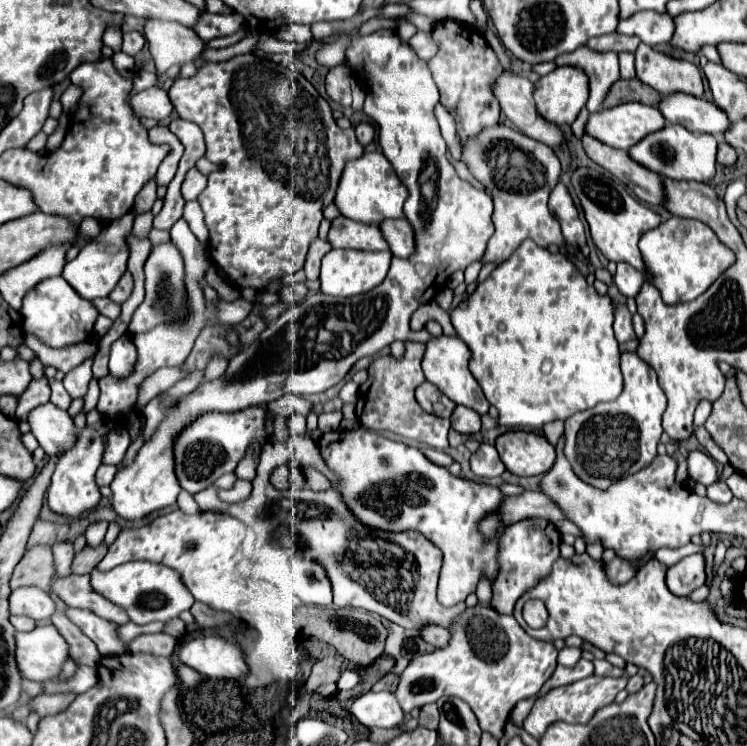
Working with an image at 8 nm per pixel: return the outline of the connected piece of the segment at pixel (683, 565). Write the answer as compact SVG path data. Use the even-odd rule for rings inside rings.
M702 554L688 556L678 564L670 566L666 572L666 586L676 596L688 596L692 590L704 586L704 558Z

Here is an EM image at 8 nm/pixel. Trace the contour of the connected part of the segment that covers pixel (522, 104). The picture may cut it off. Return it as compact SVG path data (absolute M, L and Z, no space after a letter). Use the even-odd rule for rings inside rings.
M504 70L502 76L492 84L492 92L496 94L502 112L520 132L548 146L560 146L564 142L560 128L536 114L532 82L528 78Z

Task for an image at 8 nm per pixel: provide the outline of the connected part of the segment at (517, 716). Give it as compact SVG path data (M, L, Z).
M530 698L520 700L520 702L514 706L514 710L512 710L512 720L514 720L518 726L522 726L522 720L526 718L528 712L530 712Z

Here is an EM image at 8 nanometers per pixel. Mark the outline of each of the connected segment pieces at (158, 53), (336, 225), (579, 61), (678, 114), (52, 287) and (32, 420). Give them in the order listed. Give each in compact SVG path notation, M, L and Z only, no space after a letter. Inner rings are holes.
M146 20L144 36L160 76L174 64L182 66L186 62L196 62L206 48L206 42L194 30L178 22Z
M344 216L332 220L328 242L332 248L354 248L354 250L386 250L388 244L376 224L362 224Z
M582 46L570 54L558 56L556 64L584 70L584 74L588 76L588 102L586 102L588 112L598 112L610 86L616 80L620 80L620 66L616 52L600 54L596 50L588 50L588 46Z
M690 94L662 96L658 110L670 124L682 124L690 132L724 134L730 126L726 114L706 98L692 98Z
M60 276L48 278L40 282L36 288L32 288L26 294L20 312L24 318L24 330L28 334L34 334L40 342L44 342L50 348L66 348L88 340L88 336L92 334L94 322L98 318L96 306L90 300L80 298L76 290Z
M52 402L40 404L28 414L30 432L36 436L40 448L48 456L66 452L76 442L76 426L66 410L56 408Z

